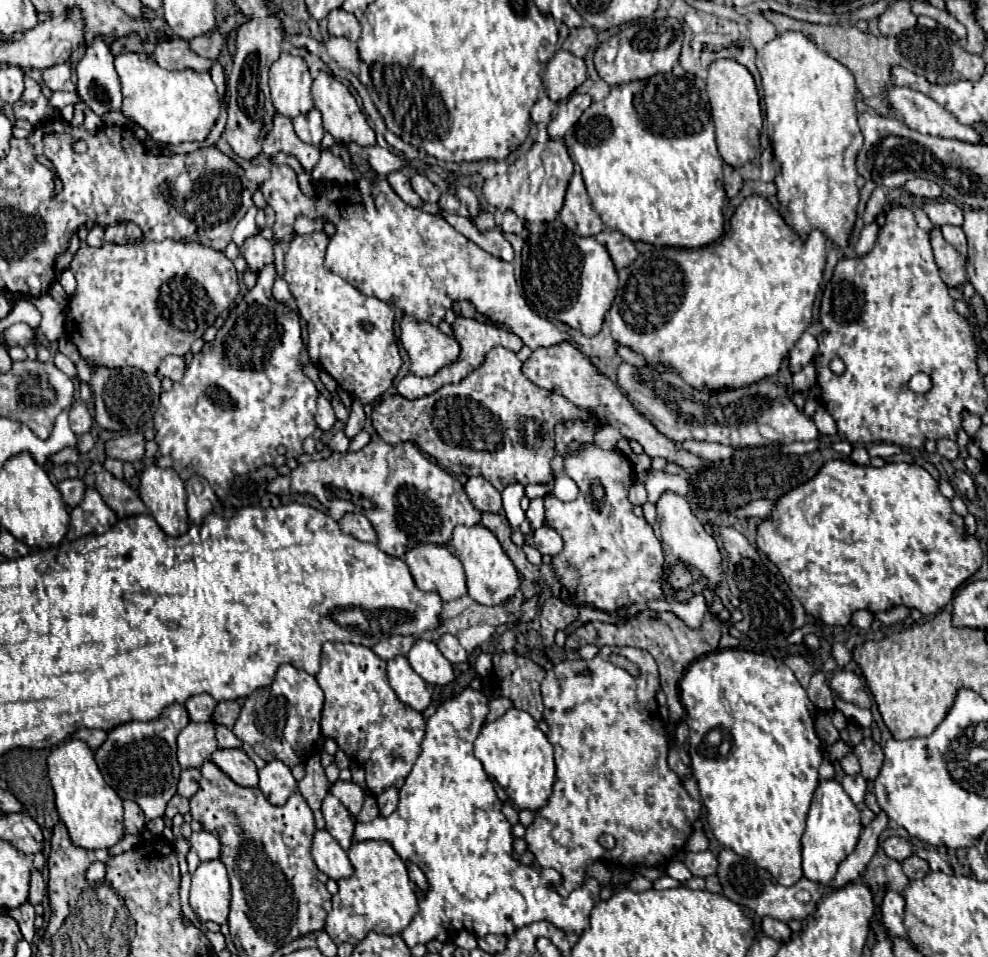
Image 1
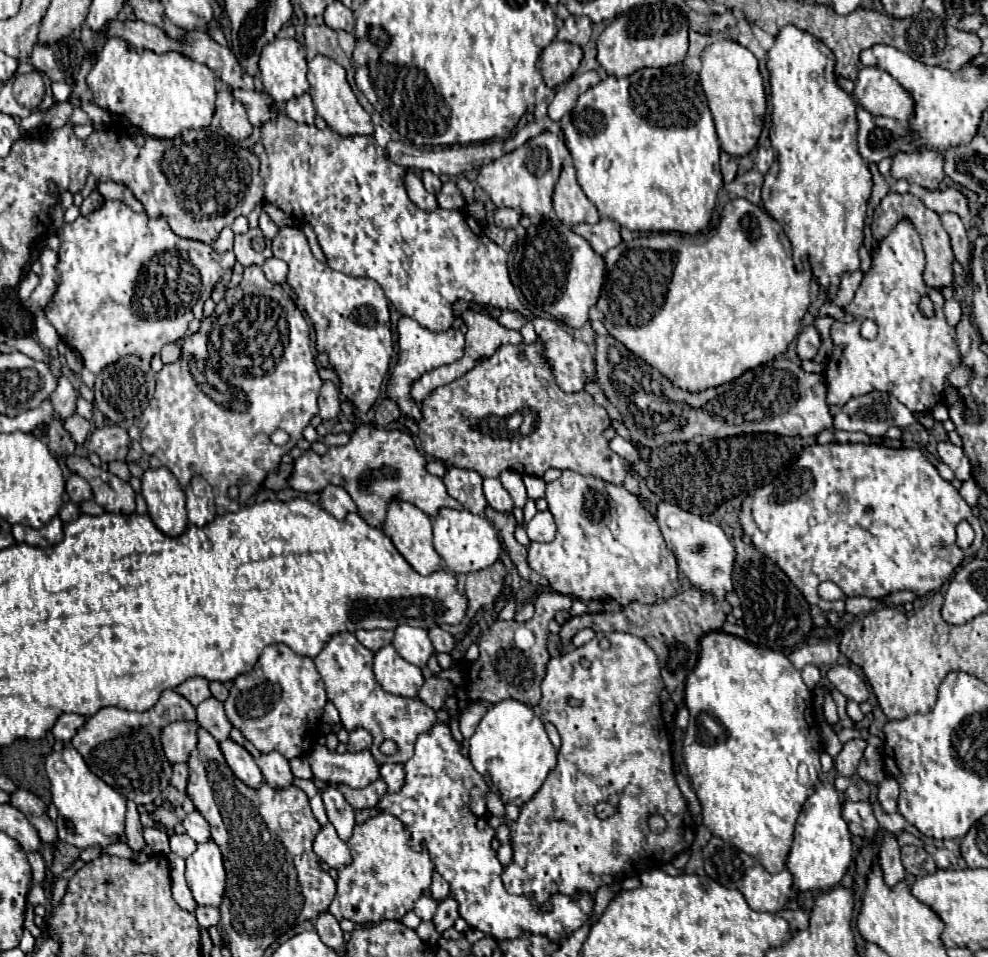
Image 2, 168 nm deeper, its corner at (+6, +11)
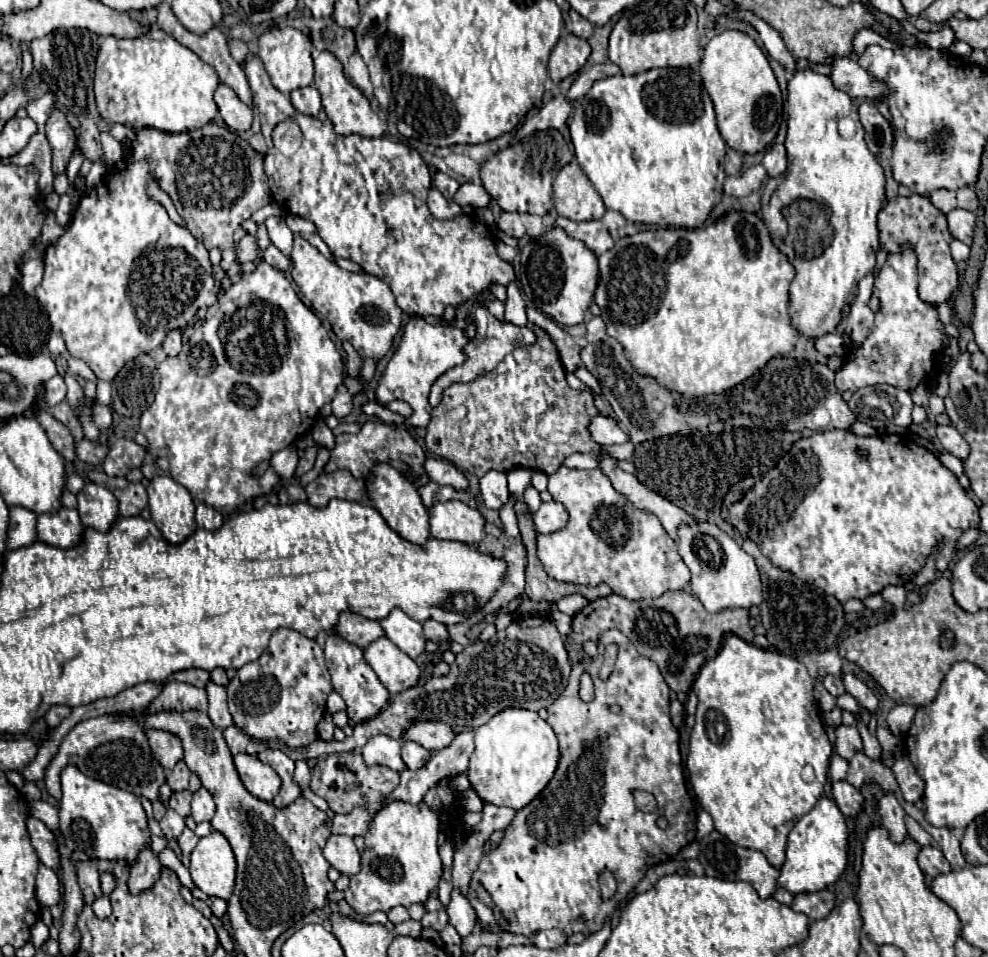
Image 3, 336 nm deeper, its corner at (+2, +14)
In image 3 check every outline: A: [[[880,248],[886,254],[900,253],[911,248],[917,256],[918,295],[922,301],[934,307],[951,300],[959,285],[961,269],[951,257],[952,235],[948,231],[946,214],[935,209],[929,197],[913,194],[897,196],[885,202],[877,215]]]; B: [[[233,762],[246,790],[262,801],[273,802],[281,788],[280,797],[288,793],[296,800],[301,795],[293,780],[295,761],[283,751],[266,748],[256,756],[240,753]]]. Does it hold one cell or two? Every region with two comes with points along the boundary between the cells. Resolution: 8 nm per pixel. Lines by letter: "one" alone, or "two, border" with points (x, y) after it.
A: one
B: two, border (256, 756), (259, 760), (272, 767), (281, 779), (281, 787)

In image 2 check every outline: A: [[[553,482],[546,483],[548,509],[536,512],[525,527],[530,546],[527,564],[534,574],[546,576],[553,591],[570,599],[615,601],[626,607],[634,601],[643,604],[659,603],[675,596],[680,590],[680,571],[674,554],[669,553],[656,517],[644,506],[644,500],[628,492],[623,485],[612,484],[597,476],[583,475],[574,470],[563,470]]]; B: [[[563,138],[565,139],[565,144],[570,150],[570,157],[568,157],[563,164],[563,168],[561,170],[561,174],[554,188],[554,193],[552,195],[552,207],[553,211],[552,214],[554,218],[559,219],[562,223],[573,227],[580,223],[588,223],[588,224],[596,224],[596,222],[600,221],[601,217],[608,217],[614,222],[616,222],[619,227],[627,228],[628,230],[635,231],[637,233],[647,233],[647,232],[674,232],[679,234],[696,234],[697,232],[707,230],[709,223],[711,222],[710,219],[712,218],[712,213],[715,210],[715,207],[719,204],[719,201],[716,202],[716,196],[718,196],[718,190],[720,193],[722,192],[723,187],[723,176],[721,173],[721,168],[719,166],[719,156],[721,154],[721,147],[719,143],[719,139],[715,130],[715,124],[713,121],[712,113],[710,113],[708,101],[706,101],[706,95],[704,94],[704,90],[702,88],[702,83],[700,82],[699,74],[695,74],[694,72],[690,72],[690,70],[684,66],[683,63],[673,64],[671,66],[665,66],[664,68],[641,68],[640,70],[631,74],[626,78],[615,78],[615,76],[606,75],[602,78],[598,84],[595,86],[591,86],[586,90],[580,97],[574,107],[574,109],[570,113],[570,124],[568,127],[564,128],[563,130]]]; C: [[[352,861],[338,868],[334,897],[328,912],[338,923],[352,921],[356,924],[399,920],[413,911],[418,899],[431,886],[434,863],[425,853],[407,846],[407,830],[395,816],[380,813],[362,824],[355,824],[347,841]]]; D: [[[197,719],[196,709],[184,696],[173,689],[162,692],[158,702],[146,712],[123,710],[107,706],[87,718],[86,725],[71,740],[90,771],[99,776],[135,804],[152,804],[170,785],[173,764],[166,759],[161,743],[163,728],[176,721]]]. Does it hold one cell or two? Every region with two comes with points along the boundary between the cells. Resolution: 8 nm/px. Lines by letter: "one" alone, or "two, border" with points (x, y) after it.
A: two, border (547, 510), (553, 518), (556, 527), (555, 535), (546, 542), (531, 541)
B: two, border (570, 156), (575, 169), (577, 183), (601, 216)
C: one
D: one

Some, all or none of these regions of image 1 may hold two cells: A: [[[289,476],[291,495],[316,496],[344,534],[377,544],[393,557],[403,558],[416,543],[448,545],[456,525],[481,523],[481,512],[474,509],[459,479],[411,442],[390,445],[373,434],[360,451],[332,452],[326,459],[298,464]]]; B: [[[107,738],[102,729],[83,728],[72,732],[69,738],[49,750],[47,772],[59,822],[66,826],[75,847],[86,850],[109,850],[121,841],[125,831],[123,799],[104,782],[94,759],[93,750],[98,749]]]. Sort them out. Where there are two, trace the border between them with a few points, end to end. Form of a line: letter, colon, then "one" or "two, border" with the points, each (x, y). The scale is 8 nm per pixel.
A: two, border (336, 521), (345, 513), (351, 511), (359, 512), (370, 523), (377, 543)
B: two, border (68, 739), (78, 738), (93, 749)

